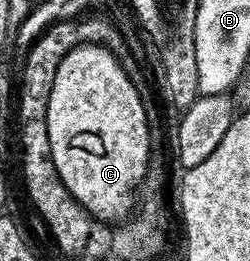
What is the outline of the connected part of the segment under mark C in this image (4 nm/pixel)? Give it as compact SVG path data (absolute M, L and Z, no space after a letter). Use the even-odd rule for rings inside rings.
M82 43L73 46L68 55L61 58L59 71L55 71L55 87L51 87L51 99L47 103L47 111L43 120L47 127L47 135L51 139L51 159L55 163L55 171L59 171L59 179L63 179L63 187L67 187L67 191L71 191L74 199L86 209L90 217L96 219L98 222L121 220L121 222L124 222L134 212L135 194L145 180L145 171L148 169L149 135L147 115L144 114L144 105L140 101L138 91L132 85L131 79L125 73L121 62L118 60L116 52L112 48L100 43Z

